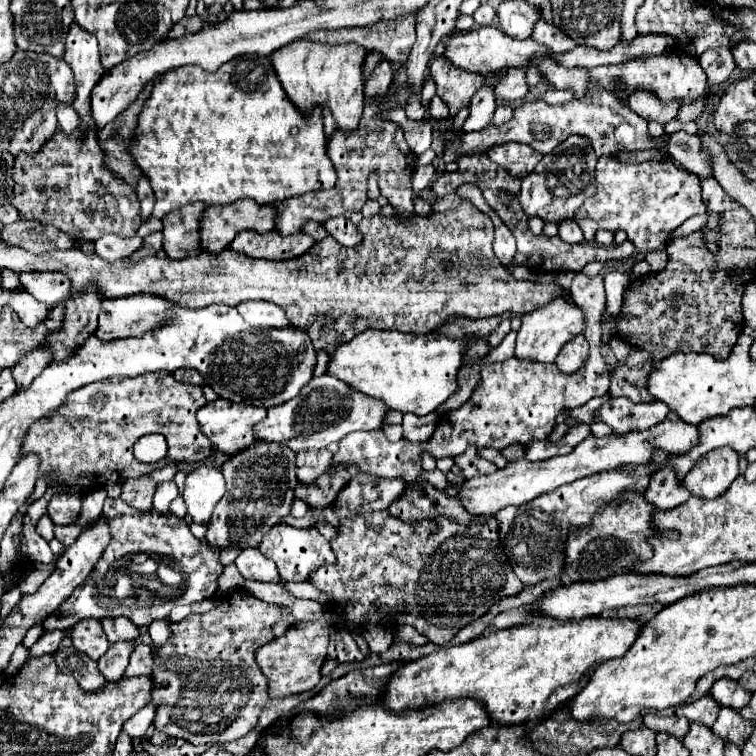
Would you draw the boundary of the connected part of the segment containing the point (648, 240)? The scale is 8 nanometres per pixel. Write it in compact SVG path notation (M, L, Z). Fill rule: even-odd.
M612 155L598 159L596 165L596 193L582 203L574 221L580 225L584 239L594 241L598 229L624 229L636 251L650 253L668 243L670 235L688 217L704 213L700 179L672 161L646 161L640 165L620 163Z

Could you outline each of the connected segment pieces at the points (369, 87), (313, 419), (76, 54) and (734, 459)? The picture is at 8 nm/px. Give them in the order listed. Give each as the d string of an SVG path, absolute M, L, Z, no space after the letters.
M382 61L374 73L366 79L364 91L366 91L366 113L362 115L362 127L358 131L352 131L350 135L342 135L342 131L334 131L332 141L328 143L328 155L336 167L338 173L338 183L328 189L328 191L316 191L316 193L306 193L294 199L284 199L276 207L276 225L274 229L280 235L294 235L300 233L302 221L314 219L318 223L324 223L328 217L350 217L352 213L360 211L362 205L366 203L366 183L368 175L378 169L400 169L400 189L406 191L410 187L410 177L416 169L416 155L410 151L410 147L404 141L402 129L390 119L382 119L378 103L388 93L392 85L392 69L388 61Z
M330 375L314 377L300 391L300 395L268 409L266 419L254 425L254 439L266 443L284 443L294 453L300 453L310 449L324 449L326 445L340 441L344 435L354 431L380 429L386 407L382 407L382 403L374 403L374 399L362 399L362 395L348 389L350 387L346 387L346 383Z
M72 23L68 37L66 37L64 59L70 65L76 85L78 85L74 109L82 121L86 119L86 115L90 115L90 91L94 83L98 83L104 71L100 63L100 51L98 51L96 37L84 31L78 23Z
M722 447L722 451L714 451L706 463L698 463L690 475L682 481L682 487L690 491L690 495L700 499L716 499L720 497L732 481L738 477L738 455L730 451L730 447Z

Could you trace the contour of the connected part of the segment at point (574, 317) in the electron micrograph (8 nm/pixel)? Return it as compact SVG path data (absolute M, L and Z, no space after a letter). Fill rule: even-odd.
M554 299L550 307L542 307L538 311L532 311L530 315L522 317L522 327L516 337L516 351L514 357L520 361L538 361L538 363L554 363L556 355L578 333L582 333L582 311L572 301L566 303L566 299Z

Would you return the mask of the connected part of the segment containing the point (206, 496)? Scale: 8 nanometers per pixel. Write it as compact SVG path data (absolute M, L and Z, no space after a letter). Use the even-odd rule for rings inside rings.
M198 467L186 477L186 489L182 499L194 523L208 525L216 503L224 495L224 477L218 467Z

